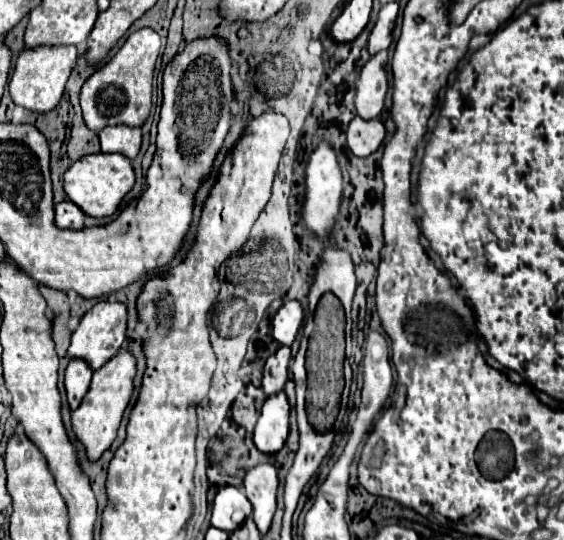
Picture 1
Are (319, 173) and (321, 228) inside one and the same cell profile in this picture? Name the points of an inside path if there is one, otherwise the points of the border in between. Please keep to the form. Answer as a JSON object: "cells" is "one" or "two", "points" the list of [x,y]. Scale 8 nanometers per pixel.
{"cells":"one","points":[[316,201]]}

